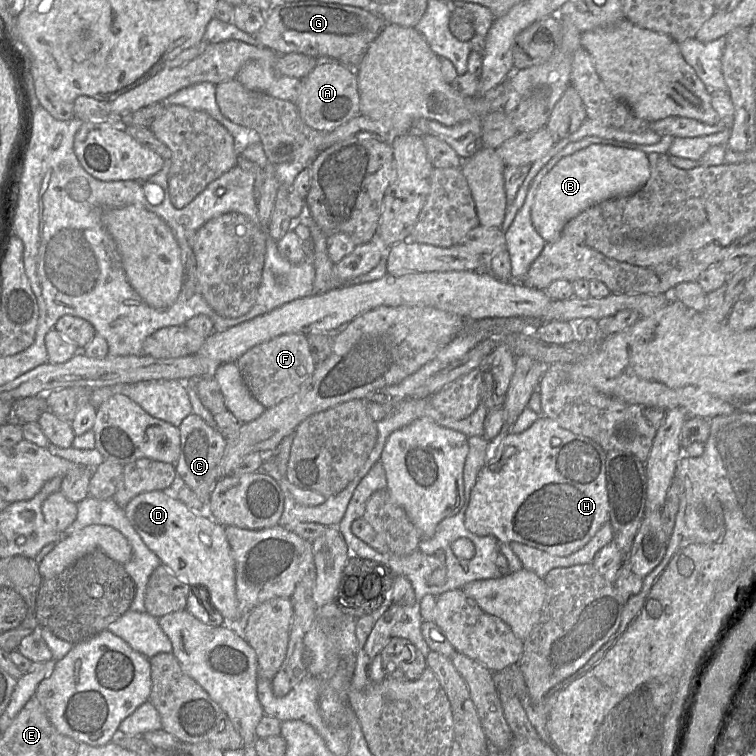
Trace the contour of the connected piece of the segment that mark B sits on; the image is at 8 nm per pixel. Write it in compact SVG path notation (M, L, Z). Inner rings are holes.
M594 143L562 158L542 179L532 206L533 226L546 243L555 242L565 225L579 213L601 202L634 194L647 183L649 177L650 164L647 154L643 151Z

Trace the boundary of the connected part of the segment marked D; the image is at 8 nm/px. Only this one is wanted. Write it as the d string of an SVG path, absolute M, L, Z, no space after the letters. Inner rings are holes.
M151 491L137 495L124 512L147 547L176 577L191 587L204 587L210 602L224 618L224 625L244 638L245 618L239 618L236 597L235 563L225 527L211 517L198 515L169 491Z

